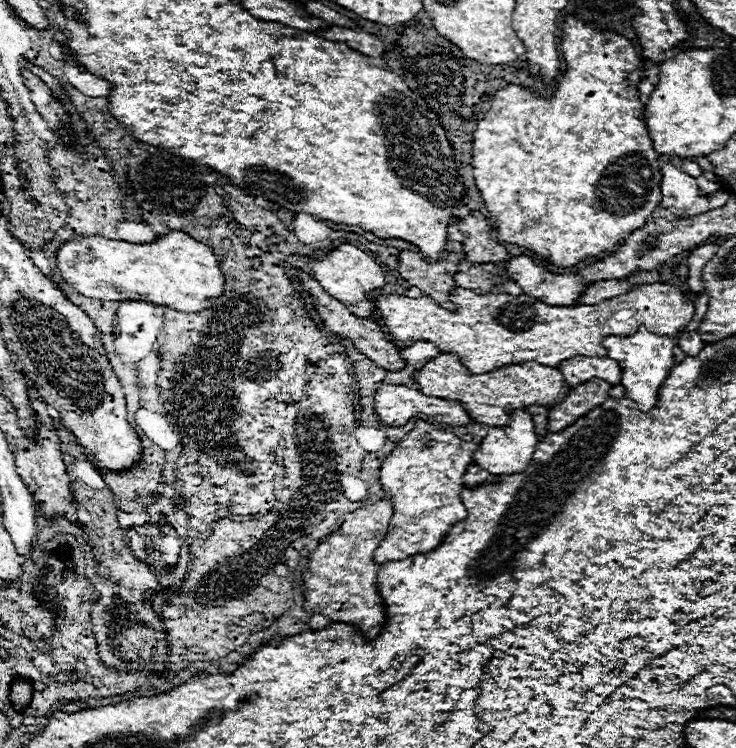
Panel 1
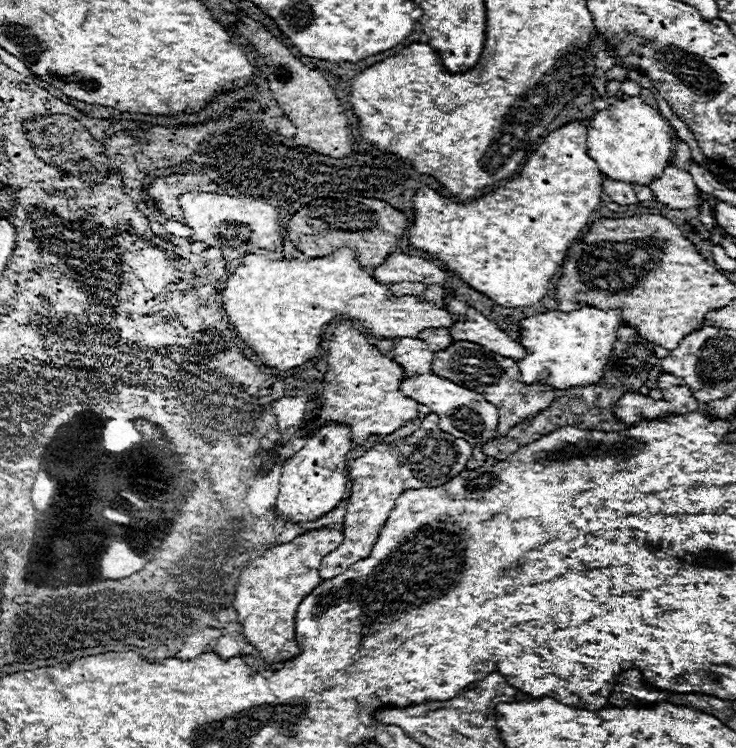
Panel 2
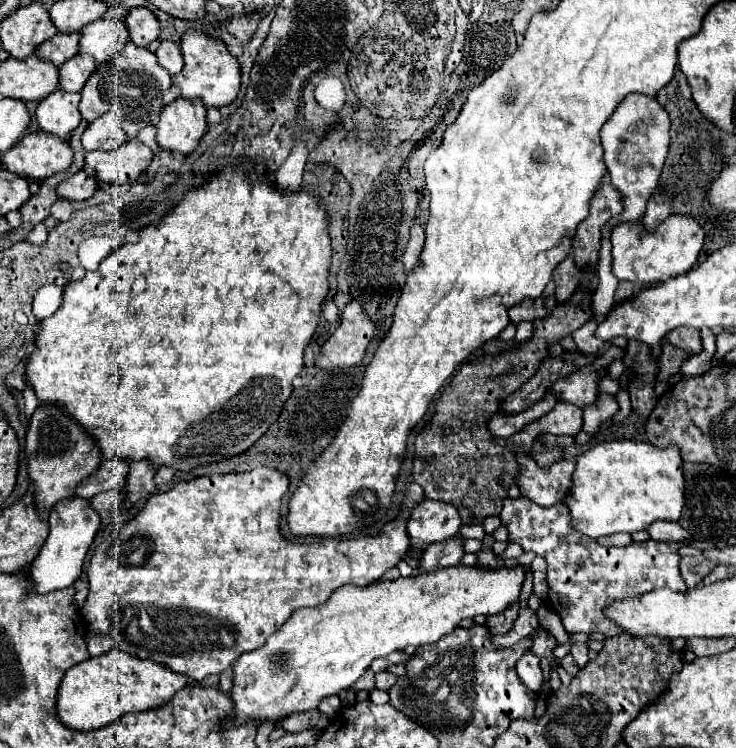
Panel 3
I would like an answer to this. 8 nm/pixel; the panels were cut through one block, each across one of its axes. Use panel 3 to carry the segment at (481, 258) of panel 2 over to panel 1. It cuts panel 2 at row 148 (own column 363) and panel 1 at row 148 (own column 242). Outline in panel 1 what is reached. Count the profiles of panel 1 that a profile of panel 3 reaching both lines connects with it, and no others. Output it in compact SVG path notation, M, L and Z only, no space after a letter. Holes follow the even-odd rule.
M568 16L562 26L562 42L560 42L562 58L566 62L566 72L562 80L558 82L556 92L550 98L534 96L528 88L522 88L518 84L510 84L494 94L492 106L486 112L486 116L478 122L472 142L472 168L474 168L474 182L476 188L482 194L482 200L486 202L486 208L490 212L490 224L496 232L496 238L502 242L510 242L516 246L524 246L536 254L536 258L546 260L554 264L556 268L568 268L584 258L598 256L604 250L612 250L618 246L620 240L624 240L628 234L632 234L636 228L640 228L648 216L652 216L654 208L660 204L660 166L658 166L658 154L654 152L652 140L648 136L646 124L644 124L644 104L638 98L638 84L644 78L644 64L636 48L626 40L624 36L618 36L614 32L600 32L594 30L590 24L576 20L574 16Z

